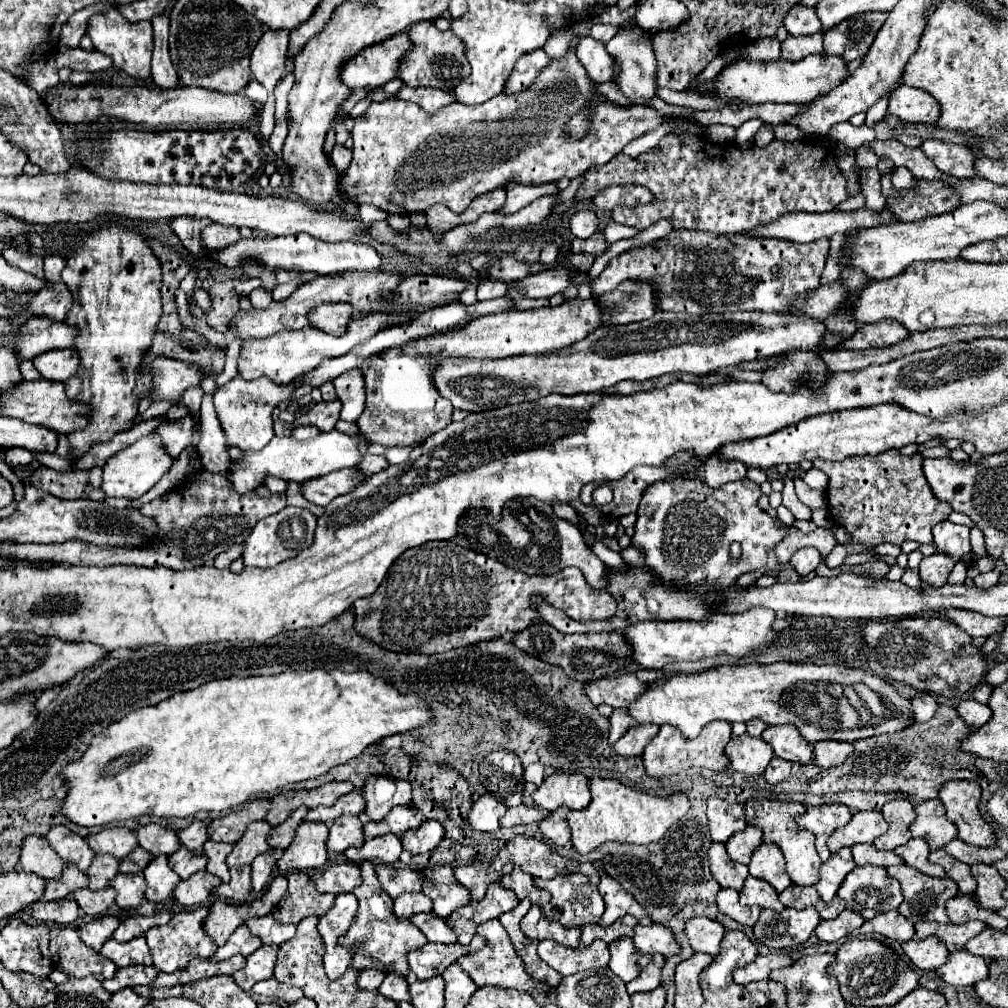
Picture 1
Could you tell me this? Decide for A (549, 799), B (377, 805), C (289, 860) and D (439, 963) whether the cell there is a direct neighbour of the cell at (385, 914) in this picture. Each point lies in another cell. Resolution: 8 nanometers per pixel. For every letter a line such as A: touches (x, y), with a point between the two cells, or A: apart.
A: apart
B: apart
C: apart
D: touches (407, 956)

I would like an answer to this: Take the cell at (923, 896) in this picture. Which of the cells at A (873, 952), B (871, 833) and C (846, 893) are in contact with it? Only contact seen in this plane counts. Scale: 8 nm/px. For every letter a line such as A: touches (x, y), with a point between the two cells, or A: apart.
A: apart
B: apart
C: touches (899, 885)

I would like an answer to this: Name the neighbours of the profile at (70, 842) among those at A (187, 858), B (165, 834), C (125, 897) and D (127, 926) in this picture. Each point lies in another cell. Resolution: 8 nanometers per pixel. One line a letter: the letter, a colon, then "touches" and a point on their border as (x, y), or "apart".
A: apart
B: apart
C: apart
D: apart

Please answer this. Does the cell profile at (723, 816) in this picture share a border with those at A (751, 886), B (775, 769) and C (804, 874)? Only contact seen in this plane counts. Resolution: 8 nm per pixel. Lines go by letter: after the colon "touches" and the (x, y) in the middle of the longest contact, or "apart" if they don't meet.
A: apart
B: apart
C: touches (744, 814)

